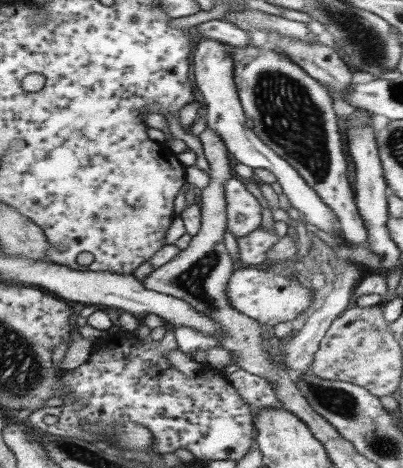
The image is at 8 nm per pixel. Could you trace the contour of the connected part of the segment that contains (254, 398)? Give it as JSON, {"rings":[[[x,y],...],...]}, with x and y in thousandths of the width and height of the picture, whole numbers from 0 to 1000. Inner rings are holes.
{"rings":[[[593,786],[563,806],[571,823],[618,859],[628,887],[635,893],[653,874],[687,870],[702,874],[702,861],[690,855],[680,827],[663,808],[615,797],[608,788]]]}

